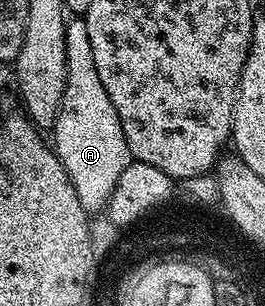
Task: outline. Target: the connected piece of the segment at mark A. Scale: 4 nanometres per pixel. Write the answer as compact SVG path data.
M74 18L66 26L66 81L64 98L58 107L58 117L52 129L52 147L60 162L76 186L76 198L87 214L101 213L110 201L110 195L120 174L132 163L124 130L120 130L120 118L108 90L96 74L96 62L92 59L92 41L88 38L85 19Z

